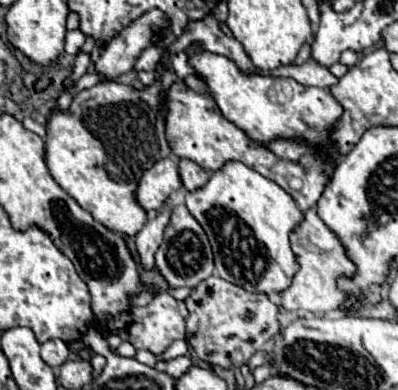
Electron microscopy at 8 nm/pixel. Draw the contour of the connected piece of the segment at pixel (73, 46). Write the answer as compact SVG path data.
M68 30L66 32L66 53L78 54L84 40L86 40L86 36L82 34L82 30Z

